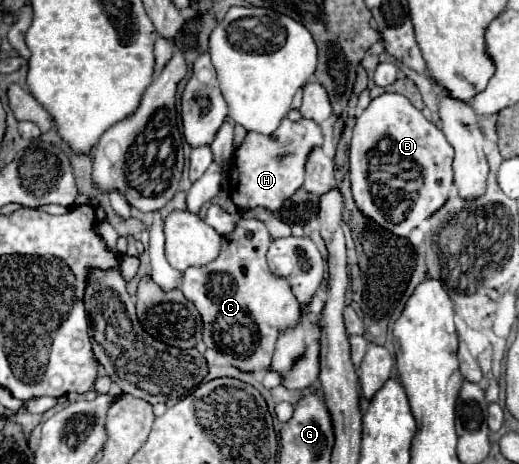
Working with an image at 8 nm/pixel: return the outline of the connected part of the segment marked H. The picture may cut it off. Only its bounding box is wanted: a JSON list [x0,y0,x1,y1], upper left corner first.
[230,117,324,211]

